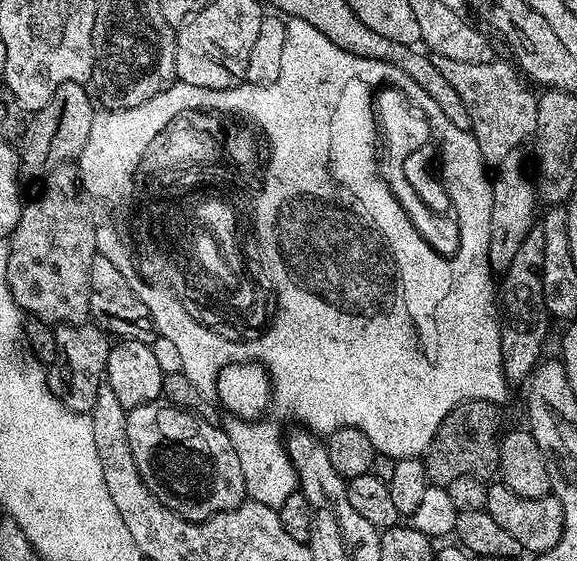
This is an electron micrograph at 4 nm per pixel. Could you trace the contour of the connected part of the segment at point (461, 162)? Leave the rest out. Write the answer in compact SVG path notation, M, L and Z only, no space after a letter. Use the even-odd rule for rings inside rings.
M292 17L287 21L287 30L285 31L285 48L281 51L281 75L277 75L277 79L273 79L273 83L268 85L252 85L250 83L240 83L235 85L231 89L220 89L217 93L211 93L211 97L219 97L219 105L259 105L259 121L253 117L248 116L245 111L231 111L231 109L217 109L217 107L203 107L201 105L186 106L181 111L175 111L175 115L171 117L171 101L175 101L175 97L179 97L179 93L183 93L183 97L187 97L187 93L195 93L195 89L174 89L171 85L165 91L161 91L153 99L149 99L149 103L141 103L141 107L129 107L128 109L104 109L100 108L95 114L93 119L93 127L89 127L89 139L85 139L85 147L79 152L77 158L77 164L79 166L79 181L83 185L83 192L87 194L88 198L94 199L96 202L108 201L111 204L111 211L115 215L123 215L121 221L121 228L115 230L111 225L100 224L95 230L95 252L100 257L109 259L109 263L113 263L113 267L117 267L117 271L121 271L121 275L125 275L126 281L129 283L129 287L133 287L133 291L137 291L137 299L141 299L141 303L145 303L145 307L149 307L149 315L153 319L158 336L169 339L174 345L177 346L177 351L181 355L179 360L180 370L189 379L189 383L193 383L193 387L197 387L197 391L201 391L201 395L205 398L211 399L216 396L219 387L219 372L227 365L236 365L239 361L254 361L263 366L267 371L267 376L271 378L271 392L273 394L273 405L280 409L287 417L296 417L299 423L302 423L310 432L316 435L330 435L333 431L337 431L341 427L357 427L357 431L365 431L365 436L369 438L369 443L373 443L376 453L384 453L386 457L394 457L396 459L400 457L417 457L422 458L426 454L427 449L433 443L435 438L435 432L439 430L441 423L444 421L446 415L449 415L449 411L455 409L462 402L467 401L481 401L488 400L496 403L503 403L509 395L509 382L505 371L503 370L503 356L501 355L501 331L499 330L499 323L501 320L500 314L497 312L497 285L493 280L493 274L491 271L491 265L487 261L489 259L489 242L492 235L492 213L493 213L493 191L492 187L494 182L490 177L488 166L486 161L483 160L480 147L477 145L477 141L472 135L470 129L462 129L456 127L453 123L449 123L449 119L445 119L445 114L441 111L441 107L437 107L437 103L433 103L433 99L425 91L421 91L421 87L417 83L413 83L413 79L409 79L409 75L405 75L405 71L401 71L401 67L393 67L393 63L385 63L384 61L378 61L377 59L369 57L358 57L353 55L349 51L337 47L337 43L333 43L328 37L323 35L317 27L313 27L313 23L307 23L305 19L299 19ZM371 85L374 89L378 90L380 87L390 87L392 90L398 91L406 95L410 99L411 104L419 110L420 113L424 113L427 117L427 122L431 125L431 132L434 144L437 143L439 149L439 170L440 180L443 182L443 186L446 188L447 194L450 197L450 203L452 206L452 216L455 218L455 222L458 225L459 233L459 252L453 257L449 257L449 264L443 265L443 256L437 251L433 251L433 247L429 247L429 243L425 243L425 239L421 239L421 235L417 231L417 227L413 227L413 223L409 223L409 215L401 207L401 203L395 197L395 193L392 191L390 184L386 180L384 181L347 181L347 185L339 179L337 175L337 169L335 169L335 157L333 157L333 119L335 119L335 113L337 113L337 107L339 107L339 101L343 97L345 91L353 91L353 93L365 93L365 87ZM143 205L151 205L151 221L155 221L155 217L167 217L167 221L175 221L175 245L121 245L120 241L127 241L127 237L135 237L135 225L139 225L139 217L147 217L147 209L143 209ZM167 205L171 205L171 213L163 213L163 209L167 209ZM191 211L206 211L203 215L203 219L195 219L195 215ZM391 235L393 239L397 239L399 235L399 241L403 239L405 235L405 253L403 253L403 247L401 247L401 255L405 255L405 261L401 261L403 265L399 267L399 261L397 261L397 251L393 251L393 243L397 241L391 241ZM437 273L443 273L443 297L439 295L439 287L431 287L431 281L437 283L437 279L433 277L441 277Z

